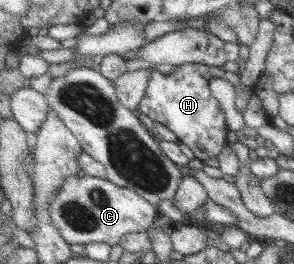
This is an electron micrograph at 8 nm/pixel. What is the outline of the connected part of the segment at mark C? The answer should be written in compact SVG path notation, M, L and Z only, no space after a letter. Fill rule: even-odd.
M76 175L70 176L67 183L60 187L59 194L51 200L50 206L52 224L63 233L63 237L72 244L83 245L102 242L116 246L116 244L121 244L124 237L136 232L144 232L154 226L154 222L159 219L161 214L158 205L152 204L152 201L140 196L135 189L124 188L110 180L88 175L83 178Z

